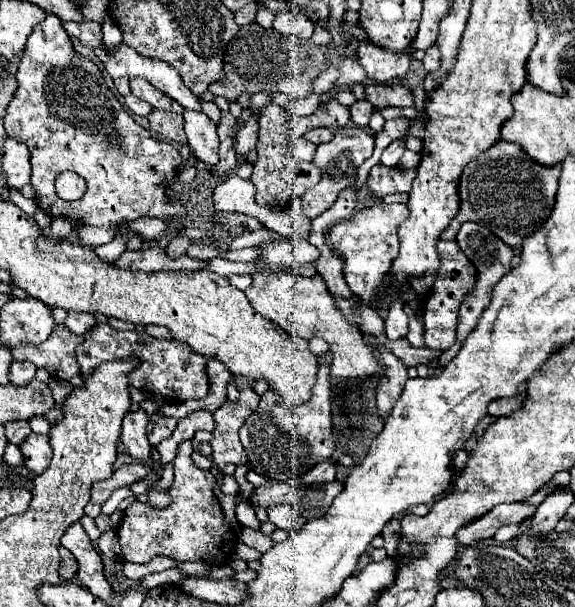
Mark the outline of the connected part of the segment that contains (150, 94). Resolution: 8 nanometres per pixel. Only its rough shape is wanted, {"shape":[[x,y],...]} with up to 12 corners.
{"shape":[[143,78],[131,80],[131,92],[149,102],[153,108],[183,114],[167,94]]}

